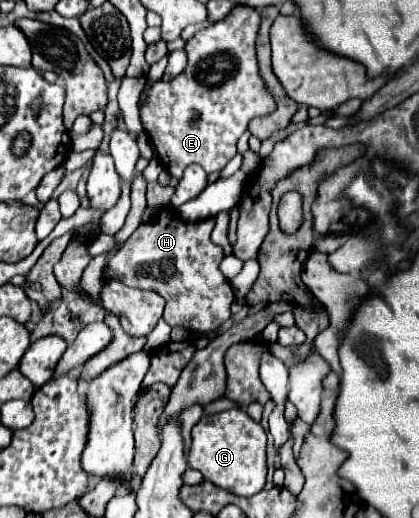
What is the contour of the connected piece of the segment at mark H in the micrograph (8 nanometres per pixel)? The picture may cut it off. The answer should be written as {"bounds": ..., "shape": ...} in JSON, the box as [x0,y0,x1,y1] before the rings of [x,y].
{"bounds":[103,208,235,332],"shape":[[[161,208],[157,214],[155,222],[147,222],[141,224],[131,238],[123,244],[121,250],[117,250],[107,266],[103,268],[103,282],[107,280],[119,280],[125,286],[131,288],[141,288],[141,290],[153,290],[157,294],[161,294],[165,298],[165,312],[163,312],[163,320],[175,328],[185,328],[185,330],[195,330],[195,332],[209,332],[209,330],[217,330],[225,320],[229,320],[231,312],[229,306],[235,300],[233,288],[229,284],[229,280],[225,280],[225,276],[219,270],[219,262],[223,260],[223,248],[211,242],[211,230],[215,226],[215,218],[207,218],[207,220],[199,220],[199,222],[187,222],[183,224],[177,216],[171,216],[171,212],[167,208]]]}

